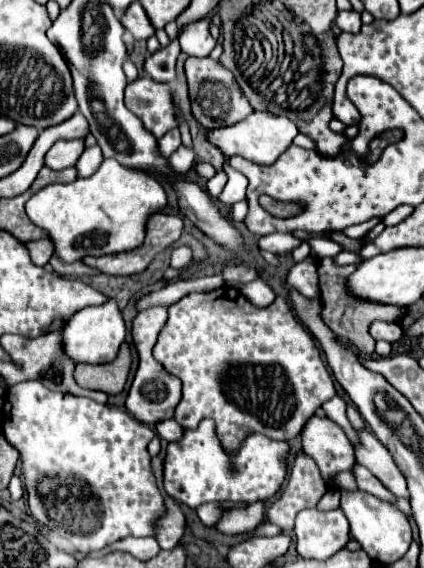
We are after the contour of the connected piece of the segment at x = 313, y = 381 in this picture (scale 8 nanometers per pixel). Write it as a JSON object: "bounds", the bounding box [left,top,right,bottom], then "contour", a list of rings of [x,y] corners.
{"bounds":[153,287,335,451],"contour":[[[229,287],[209,293],[189,293],[169,307],[169,319],[159,333],[153,357],[183,383],[183,399],[173,419],[183,429],[197,427],[201,419],[213,419],[227,451],[235,451],[249,433],[265,433],[279,441],[297,437],[303,423],[335,395],[333,379],[311,333],[301,325],[281,295],[269,307],[257,307],[241,291]]]}

